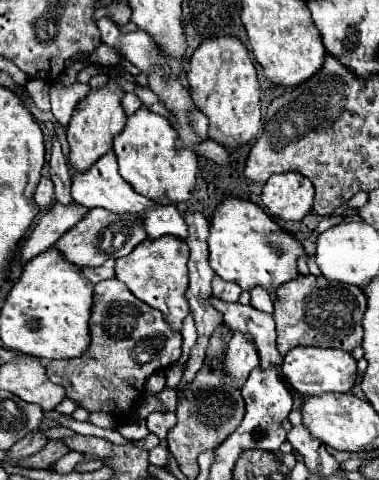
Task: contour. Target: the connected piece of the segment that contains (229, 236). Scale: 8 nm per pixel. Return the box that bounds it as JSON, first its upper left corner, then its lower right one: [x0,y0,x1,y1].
[209,197,303,291]

